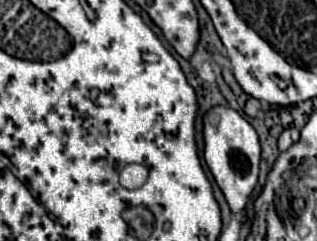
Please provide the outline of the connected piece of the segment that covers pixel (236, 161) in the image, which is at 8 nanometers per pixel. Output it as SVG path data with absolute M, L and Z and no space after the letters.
M216 105L206 111L202 119L204 133L204 161L214 175L218 187L222 189L232 213L238 221L244 221L244 207L248 197L258 181L258 163L260 163L260 141L254 127L232 107Z

